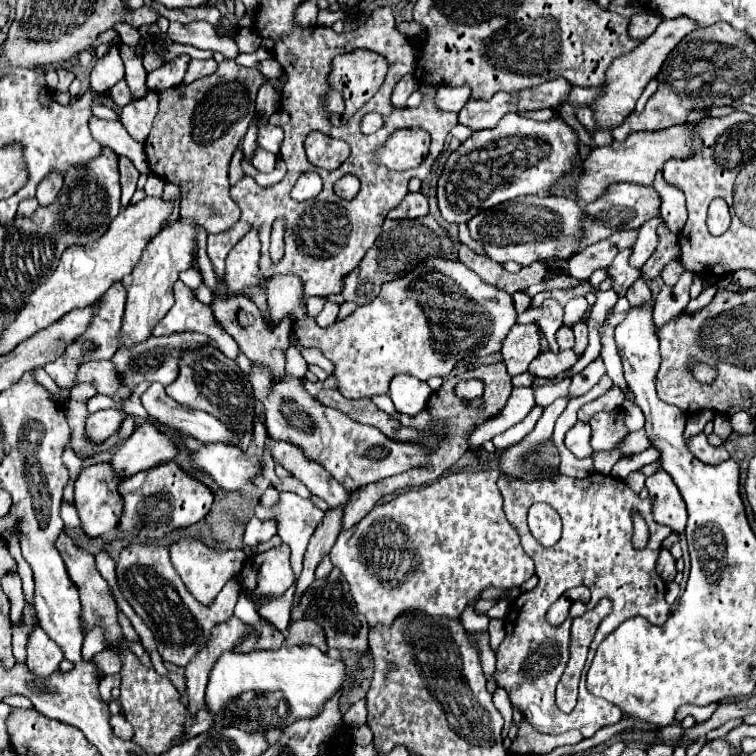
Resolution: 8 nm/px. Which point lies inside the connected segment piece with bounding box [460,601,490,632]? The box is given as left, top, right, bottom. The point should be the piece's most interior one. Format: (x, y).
(471, 622)

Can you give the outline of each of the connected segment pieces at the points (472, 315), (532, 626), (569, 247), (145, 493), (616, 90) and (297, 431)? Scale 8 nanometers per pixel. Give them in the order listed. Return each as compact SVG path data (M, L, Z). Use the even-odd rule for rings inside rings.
M257 232L245 234L227 254L225 258L225 280L229 284L229 290L235 294L251 284L265 284L267 286L267 300L269 310L273 316L273 322L279 324L283 316L293 314L293 328L297 328L297 340L303 348L321 348L321 352L335 364L333 376L337 380L337 390L345 398L371 398L371 396L383 396L389 394L389 382L397 374L411 374L419 380L429 380L433 376L447 376L453 366L469 356L489 356L501 350L503 340L511 326L517 320L517 312L513 308L513 298L507 292L501 292L499 288L493 288L485 284L473 270L465 268L459 260L449 258L429 258L425 264L419 264L413 272L403 276L401 280L393 280L389 284L383 284L381 294L369 302L367 306L355 308L353 314L349 314L345 320L335 322L333 326L319 328L313 318L305 316L305 306L299 304L303 298L301 292L301 280L295 276L273 276L269 282L259 278L259 252L261 242Z
M505 474L499 476L497 486L505 500L505 514L509 522L517 528L521 536L523 550L535 562L535 574L539 584L531 592L521 592L509 608L505 622L505 640L499 644L495 682L497 688L507 690L511 706L517 708L539 732L567 732L571 728L581 730L585 738L591 738L599 728L617 724L621 720L621 710L603 700L595 698L585 688L585 676L581 676L578 687L577 706L573 712L565 714L555 704L555 686L569 662L569 630L571 622L577 616L583 616L587 610L595 608L601 598L609 598L613 602L613 610L603 618L599 632L595 634L589 656L585 664L585 672L593 660L593 654L599 642L609 636L615 628L619 628L625 620L633 616L643 616L651 624L665 624L671 614L671 606L665 602L665 582L657 576L655 564L659 558L661 542L671 534L671 528L665 528L653 520L653 504L651 498L641 500L623 480L603 474L589 474L587 478L569 478L557 474L547 480L509 480ZM535 502L551 504L563 520L563 536L561 540L545 548L541 546L529 532L527 526L527 510ZM631 508L637 508L645 514L647 526L651 530L649 542L645 548L633 548L633 522ZM587 586L591 590L589 604L575 604L575 610L569 612L567 620L559 626L551 626L545 618L549 606L569 588Z
M523 196L497 204L481 216L469 220L469 230L473 240L481 242L495 262L515 260L521 266L529 266L539 260L571 258L581 240L581 208L571 198L559 196Z
M165 462L123 478L117 490L123 498L123 514L117 526L117 538L121 540L161 540L173 530L181 530L203 520L213 504L211 490L187 476L175 462Z
M675 18L675 20L663 20L657 30L645 38L635 50L631 50L629 54L623 54L619 58L615 58L611 62L611 66L605 72L605 82L603 82L603 94L595 100L593 104L593 120L597 124L597 128L605 128L611 130L619 124L623 124L623 120L633 112L637 98L641 96L643 88L647 86L647 82L657 76L657 72L661 70L665 58L669 56L669 52L681 42L683 36L687 36L689 32L693 32L697 28L697 24L693 24L691 20L685 18Z
M255 364L249 380L253 384L257 402L265 406L269 436L273 440L283 440L293 446L299 446L305 458L321 464L345 490L355 492L371 482L379 482L387 476L405 472L415 464L425 462L427 448L393 442L381 432L377 432L377 428L357 424L343 412L317 404L317 400L307 394L307 390L299 384L297 378L285 376L281 382L271 384L269 372L263 366Z

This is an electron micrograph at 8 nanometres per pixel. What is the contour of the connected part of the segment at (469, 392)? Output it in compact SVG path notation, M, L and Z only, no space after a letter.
M467 380L467 382L459 382L459 386L455 390L457 390L457 394L461 398L473 400L473 398L479 398L481 396L483 384L481 384L481 380Z

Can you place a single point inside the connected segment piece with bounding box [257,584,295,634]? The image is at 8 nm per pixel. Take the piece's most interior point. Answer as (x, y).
(276, 610)

